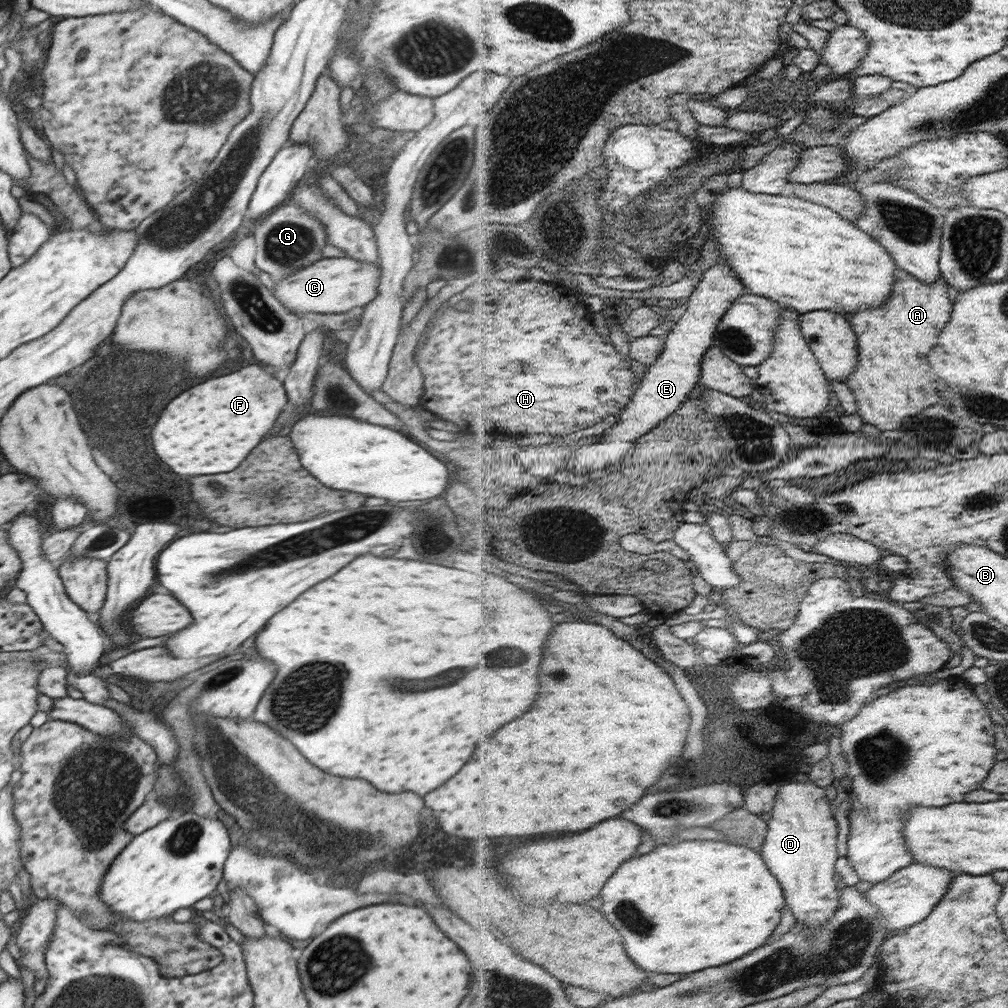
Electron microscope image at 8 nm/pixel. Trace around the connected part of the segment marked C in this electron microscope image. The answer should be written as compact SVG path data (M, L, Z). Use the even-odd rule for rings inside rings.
M342 256L340 258L322 258L310 266L302 267L282 280L275 281L273 295L292 313L318 312L318 314L351 313L358 307L365 307L378 294L380 268L374 262L362 262Z

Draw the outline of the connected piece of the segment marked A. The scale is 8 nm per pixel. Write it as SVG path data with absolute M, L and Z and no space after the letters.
M900 267L892 302L882 308L862 310L854 316L854 326L860 334L860 356L849 386L856 394L863 422L878 426L885 437L900 438L898 430L903 429L908 417L921 414L938 402L932 386L934 374L924 358L938 342L938 334L950 320L950 312L952 302L943 276L932 284L924 284Z

